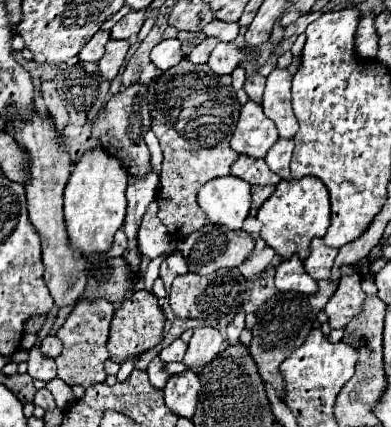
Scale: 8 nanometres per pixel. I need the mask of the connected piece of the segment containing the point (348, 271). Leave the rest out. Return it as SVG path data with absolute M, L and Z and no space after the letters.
M343 265L341 273L339 287L325 307L331 329L345 327L357 315L357 311L361 311L361 303L367 297L361 291L361 275L351 265Z

